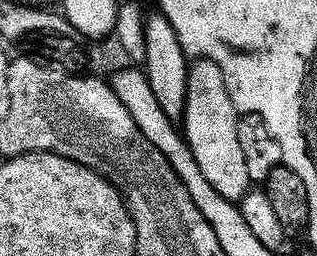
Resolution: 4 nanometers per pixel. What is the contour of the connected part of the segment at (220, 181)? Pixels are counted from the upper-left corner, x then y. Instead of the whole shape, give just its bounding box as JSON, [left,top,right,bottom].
[180,58,251,203]

